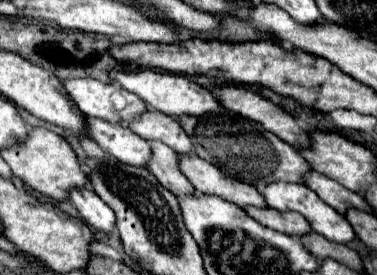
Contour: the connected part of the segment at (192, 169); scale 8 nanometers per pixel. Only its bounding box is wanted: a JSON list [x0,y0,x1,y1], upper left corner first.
[178,154,266,208]

